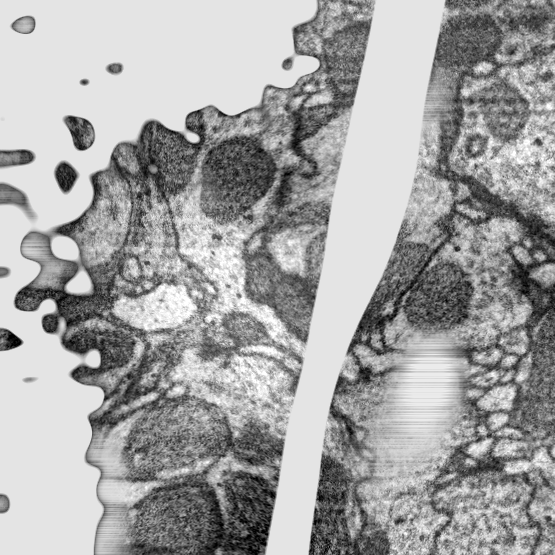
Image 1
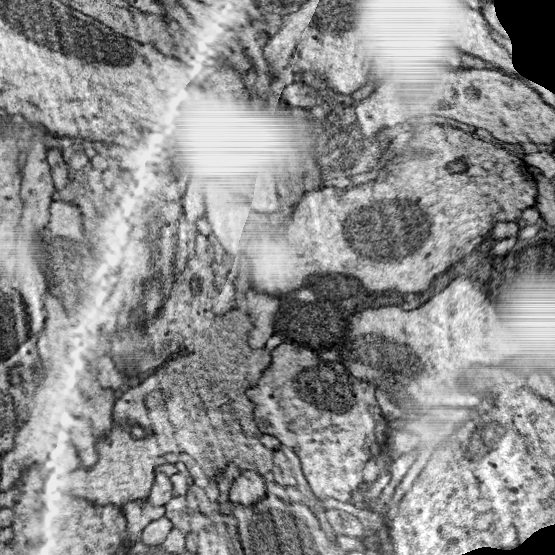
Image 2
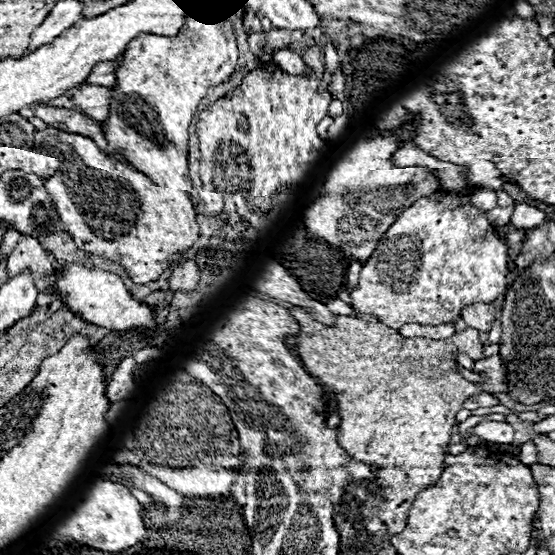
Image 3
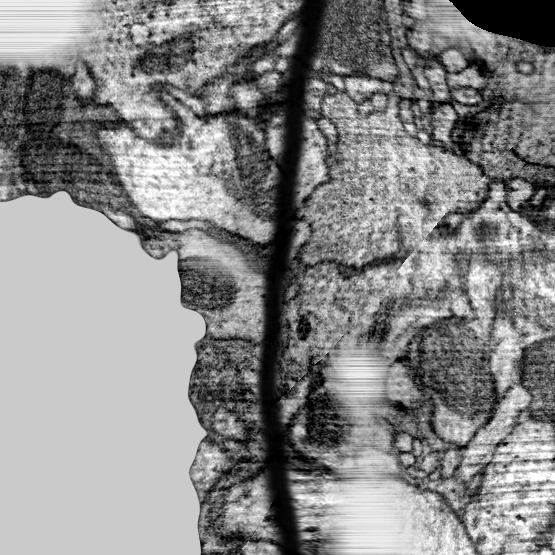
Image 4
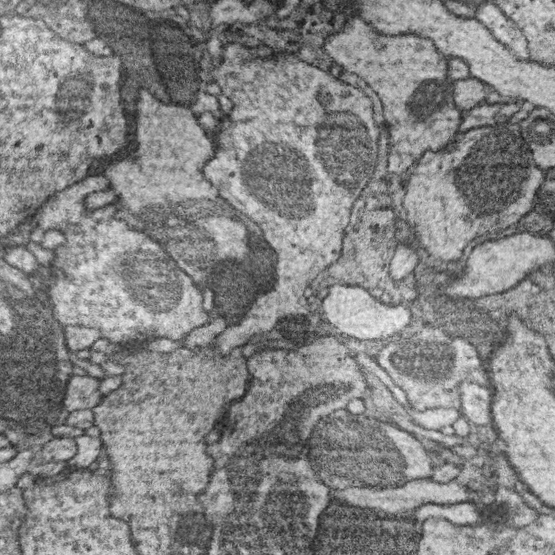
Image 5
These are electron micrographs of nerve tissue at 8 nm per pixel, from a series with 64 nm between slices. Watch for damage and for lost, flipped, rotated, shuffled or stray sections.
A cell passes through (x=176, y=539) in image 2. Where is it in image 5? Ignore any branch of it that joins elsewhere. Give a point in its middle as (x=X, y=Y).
(x=1, y=478)

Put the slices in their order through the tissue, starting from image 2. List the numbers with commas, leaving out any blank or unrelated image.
2, 4, 3, 5, 1

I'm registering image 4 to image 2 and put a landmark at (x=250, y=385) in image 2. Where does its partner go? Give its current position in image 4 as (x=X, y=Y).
(x=319, y=181)

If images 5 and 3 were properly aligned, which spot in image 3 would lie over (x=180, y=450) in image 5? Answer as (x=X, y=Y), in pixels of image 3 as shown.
(x=369, y=431)

